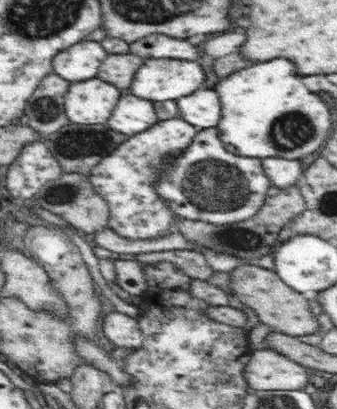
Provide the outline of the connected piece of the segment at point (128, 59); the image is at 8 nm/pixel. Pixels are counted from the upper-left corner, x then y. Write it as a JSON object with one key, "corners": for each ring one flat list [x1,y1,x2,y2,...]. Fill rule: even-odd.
{"corners":[[130,52,128,54,109,54,100,64,96,77,126,92,134,80,134,74,144,64,144,61,142,57]]}

